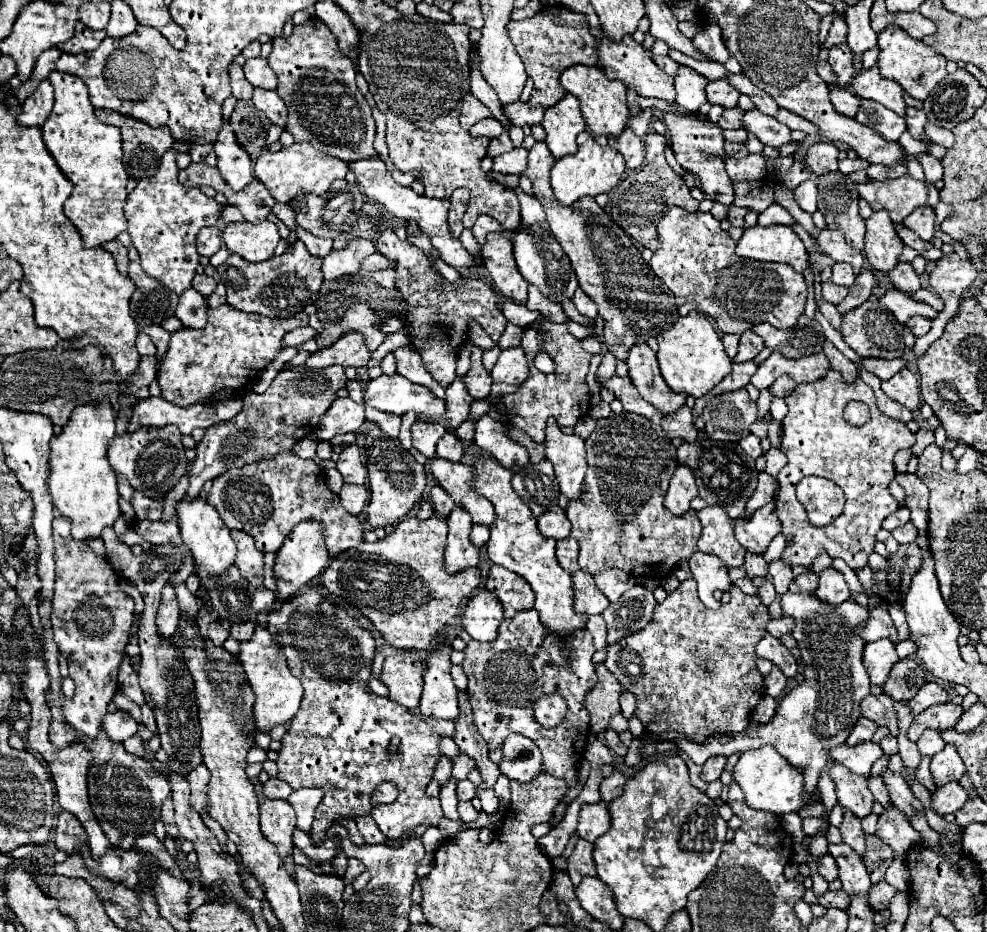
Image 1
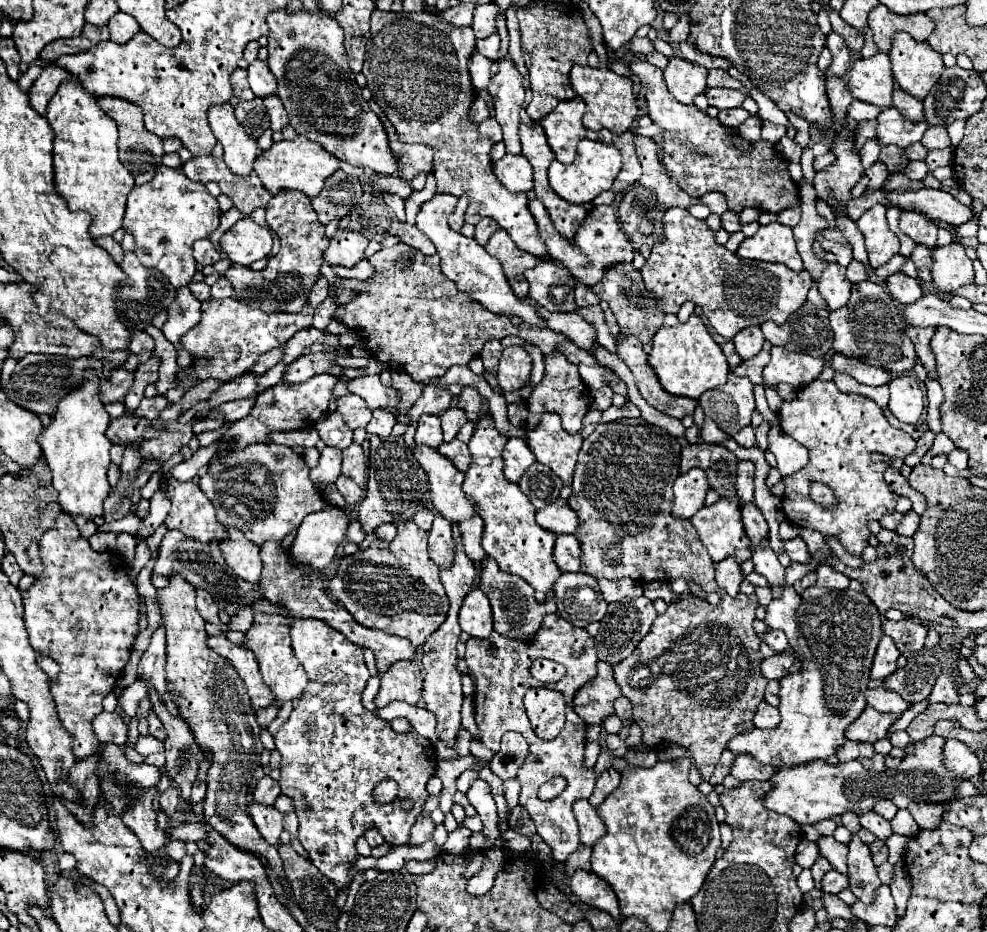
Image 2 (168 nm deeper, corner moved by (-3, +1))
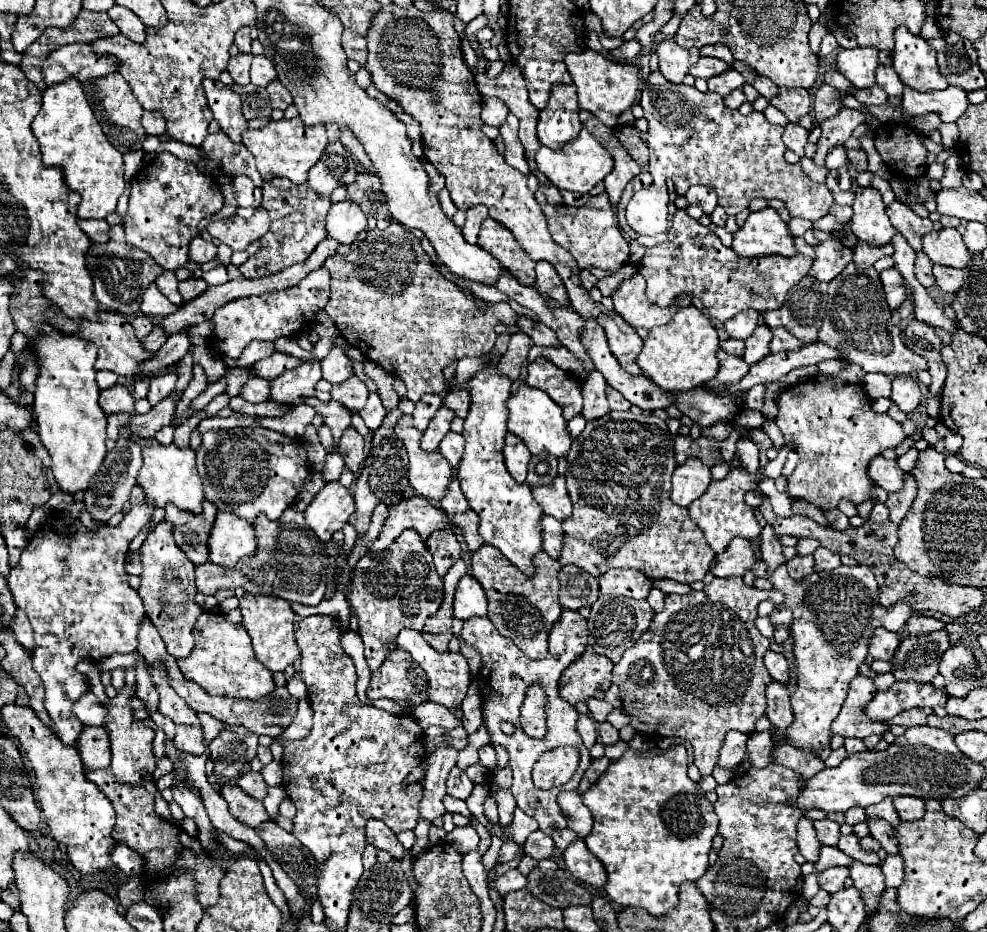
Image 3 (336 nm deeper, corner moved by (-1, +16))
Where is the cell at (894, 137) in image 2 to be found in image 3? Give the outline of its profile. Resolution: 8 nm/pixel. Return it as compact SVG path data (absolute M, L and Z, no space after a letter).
M906 86L900 106L906 120L934 112L942 118L942 122L956 122L966 112L968 104L968 94L962 88L950 86L936 92L916 92Z

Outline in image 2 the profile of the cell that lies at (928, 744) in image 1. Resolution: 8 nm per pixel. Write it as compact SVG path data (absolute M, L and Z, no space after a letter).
M930 735L918 743L914 743L914 753L904 757L896 769L888 769L886 773L874 773L862 767L860 761L846 761L828 765L822 759L804 763L804 765L778 765L774 775L770 777L772 789L762 797L766 809L792 817L796 823L816 823L822 819L832 819L834 815L842 815L844 811L862 813L870 811L874 803L882 797L894 799L894 803L904 809L912 801L926 803L946 803L954 793L956 777L952 777L942 765L942 747L944 739L938 735Z

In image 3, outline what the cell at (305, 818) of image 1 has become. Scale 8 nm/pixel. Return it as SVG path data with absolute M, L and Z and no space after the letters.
M270 762L270 764L266 764L264 768L262 768L262 776L264 776L264 782L268 784L268 786L278 786L278 784L282 784L282 766L280 766L280 762Z

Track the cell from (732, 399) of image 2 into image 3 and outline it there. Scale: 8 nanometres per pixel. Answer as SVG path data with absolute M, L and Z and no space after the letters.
M718 348L716 352L718 360L720 360L720 372L716 374L716 378L710 382L712 386L720 386L720 384L736 384L736 380L742 380L748 372L748 364L732 354L726 354L722 348Z

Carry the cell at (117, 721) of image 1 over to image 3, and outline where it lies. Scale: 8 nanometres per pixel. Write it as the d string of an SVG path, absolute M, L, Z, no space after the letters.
M90 690L82 694L80 700L74 702L72 714L86 726L104 726L104 720L106 720L106 708Z

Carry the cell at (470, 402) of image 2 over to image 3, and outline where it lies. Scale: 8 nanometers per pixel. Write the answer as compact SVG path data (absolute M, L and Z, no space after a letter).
M462 388L462 390L450 390L446 392L444 396L444 402L442 402L446 408L450 408L456 416L464 418L468 414L468 406L470 406L470 394Z

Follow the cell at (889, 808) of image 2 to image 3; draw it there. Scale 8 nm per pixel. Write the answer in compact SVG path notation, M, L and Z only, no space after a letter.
M882 800L880 804L866 808L866 816L868 820L886 820L892 828L896 828L900 824L900 818L896 816L896 810L892 808L892 800Z

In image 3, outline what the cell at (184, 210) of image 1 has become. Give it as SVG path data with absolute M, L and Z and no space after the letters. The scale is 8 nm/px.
M162 152L156 160L144 164L132 180L132 194L122 222L126 242L150 254L164 270L182 268L188 262L188 244L198 234L198 222L218 214L222 200L218 182L212 176L200 172L194 162Z

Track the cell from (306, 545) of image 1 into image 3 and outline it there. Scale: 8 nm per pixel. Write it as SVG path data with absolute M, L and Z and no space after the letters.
M328 482L306 508L304 516L314 534L328 542L336 530L342 530L350 514L356 510L354 498L340 482Z

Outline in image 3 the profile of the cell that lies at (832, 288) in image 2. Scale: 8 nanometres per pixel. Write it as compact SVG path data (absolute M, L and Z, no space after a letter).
M836 240L818 242L814 246L814 262L810 268L810 276L814 276L820 282L834 280L848 262L852 262L852 248L846 248L844 244Z

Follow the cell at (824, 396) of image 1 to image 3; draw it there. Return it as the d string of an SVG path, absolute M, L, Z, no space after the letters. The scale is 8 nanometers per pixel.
M828 378L786 388L778 400L778 406L780 414L776 418L776 424L784 434L784 440L794 446L800 458L796 470L788 476L788 494L792 498L816 504L820 510L836 508L838 500L842 498L848 498L854 504L862 500L872 500L874 484L872 480L868 480L868 462L882 450L896 448L904 440L906 434L902 432L902 426L894 422L888 414L874 414L868 404L866 392L862 390L860 384L836 386Z

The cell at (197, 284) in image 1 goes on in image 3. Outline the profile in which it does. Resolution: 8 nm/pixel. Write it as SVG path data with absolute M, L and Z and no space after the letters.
M188 278L188 280L180 282L178 292L182 294L182 302L190 302L190 300L194 300L196 296L200 296L206 288L208 288L208 284L206 284L204 280L200 280L200 278L198 278L198 280Z

